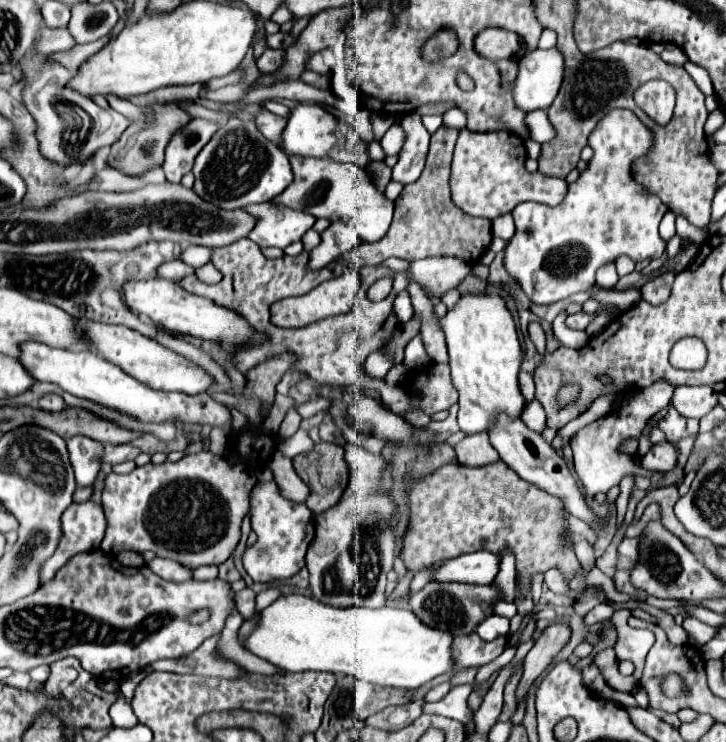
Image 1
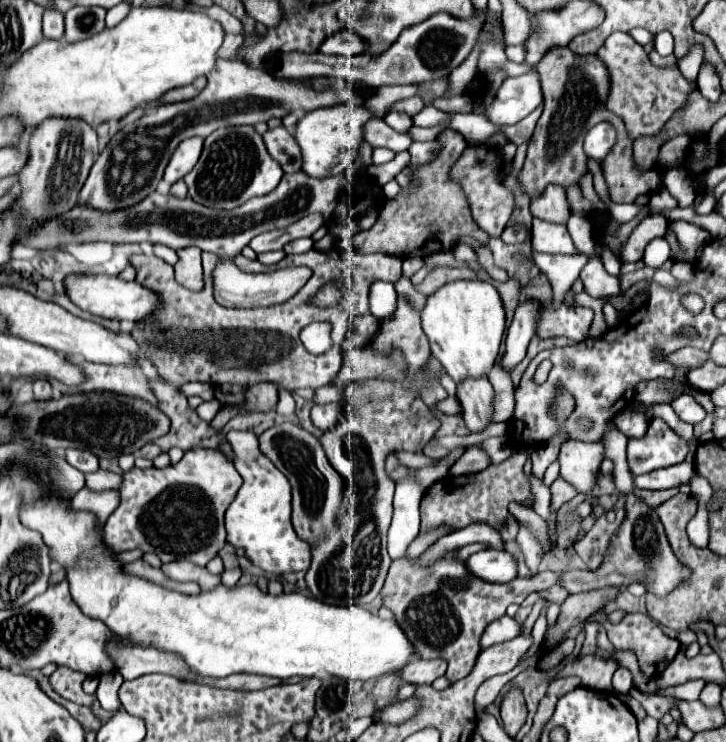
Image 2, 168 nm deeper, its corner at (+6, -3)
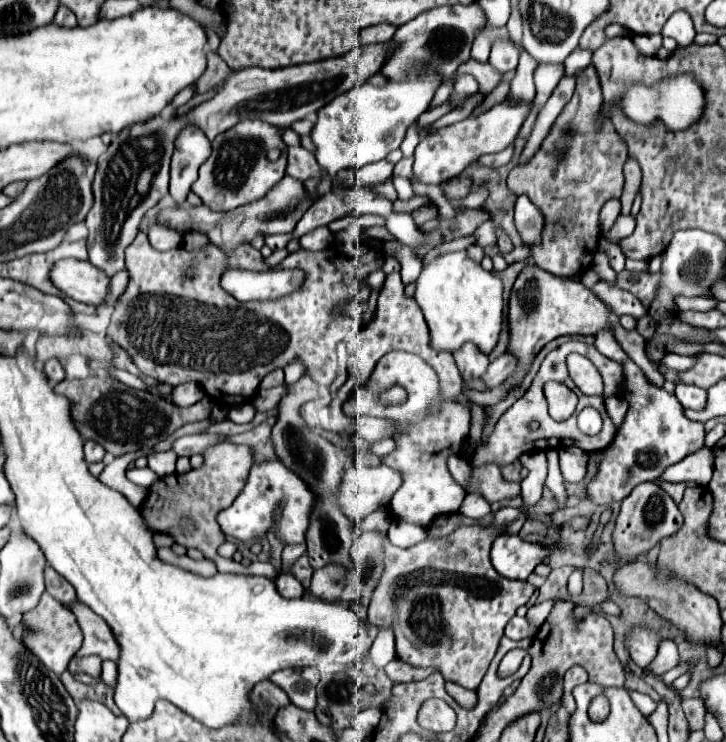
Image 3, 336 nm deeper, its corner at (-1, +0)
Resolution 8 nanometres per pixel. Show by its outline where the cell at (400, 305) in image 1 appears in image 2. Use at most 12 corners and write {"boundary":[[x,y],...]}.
{"boundary":[[376,281],[370,291],[370,311],[380,321],[396,311],[392,283]]}

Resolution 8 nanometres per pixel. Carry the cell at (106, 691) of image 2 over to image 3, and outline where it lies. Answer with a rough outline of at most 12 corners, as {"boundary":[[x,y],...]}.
{"boundary":[[103,660],[103,682],[113,686],[117,680],[117,664]]}

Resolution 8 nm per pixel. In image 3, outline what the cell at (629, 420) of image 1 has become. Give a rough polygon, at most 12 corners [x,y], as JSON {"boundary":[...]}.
{"boundary":[[561,448],[559,466],[565,482],[581,482],[587,472],[587,452]]}

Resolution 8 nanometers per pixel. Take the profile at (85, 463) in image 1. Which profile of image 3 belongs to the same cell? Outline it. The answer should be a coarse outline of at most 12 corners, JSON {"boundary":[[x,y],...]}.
{"boundary":[[93,440],[85,442],[87,462],[101,462],[105,450]]}

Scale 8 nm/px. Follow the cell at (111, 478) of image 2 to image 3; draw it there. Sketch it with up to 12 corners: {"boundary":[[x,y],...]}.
{"boundary":[[151,468],[127,470],[127,478],[143,488],[159,480]]}

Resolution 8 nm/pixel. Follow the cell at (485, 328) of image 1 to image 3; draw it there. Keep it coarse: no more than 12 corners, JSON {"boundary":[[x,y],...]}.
{"boundary":[[467,250],[439,254],[413,298],[437,350],[489,354],[503,284]]}

